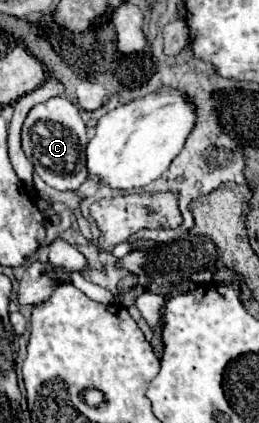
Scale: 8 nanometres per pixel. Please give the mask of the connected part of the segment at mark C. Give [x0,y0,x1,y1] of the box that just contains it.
[23,96,89,192]

